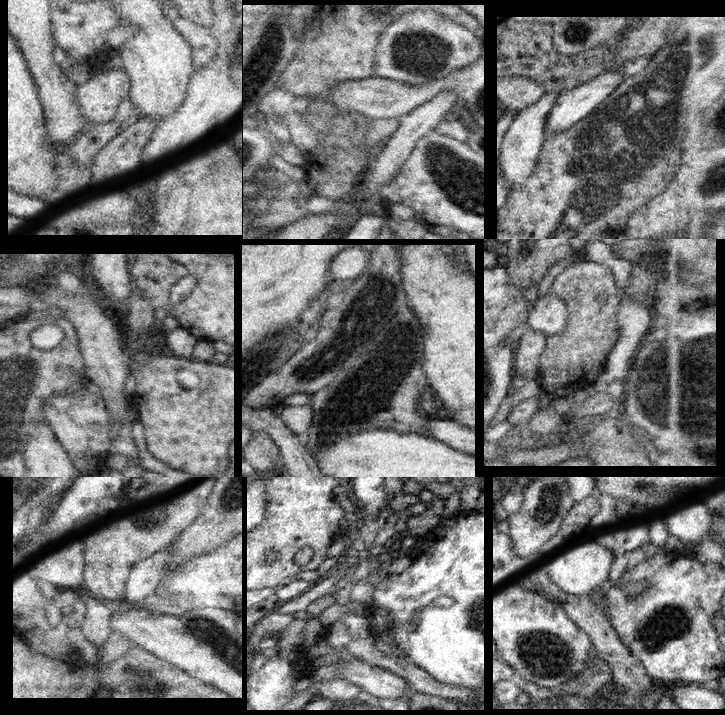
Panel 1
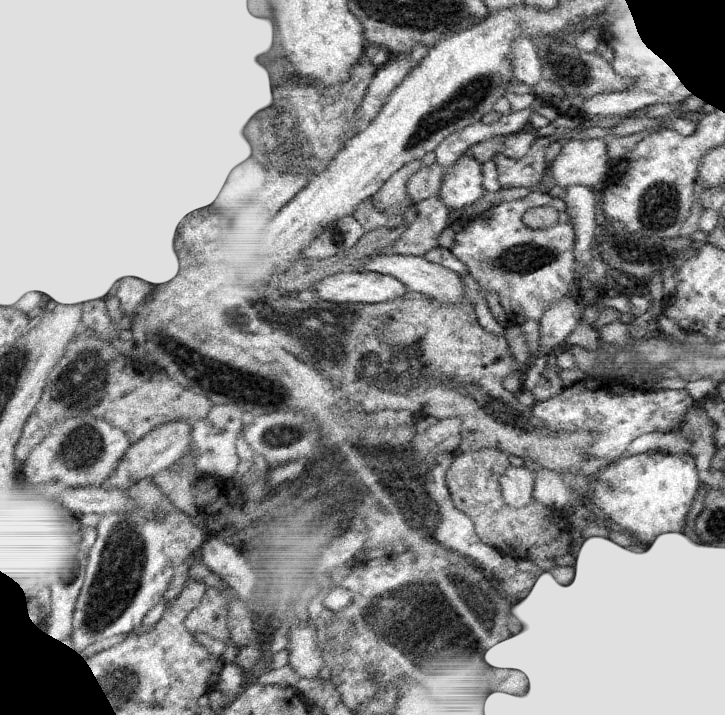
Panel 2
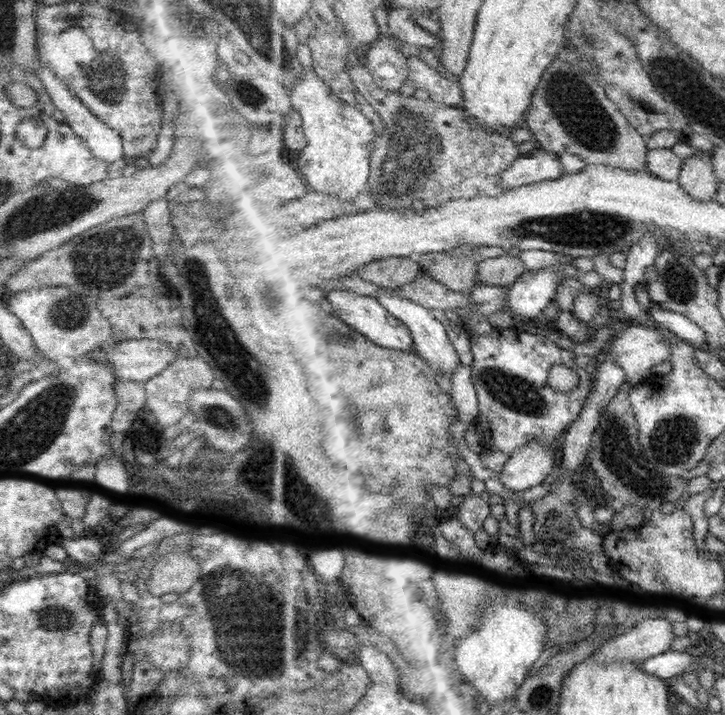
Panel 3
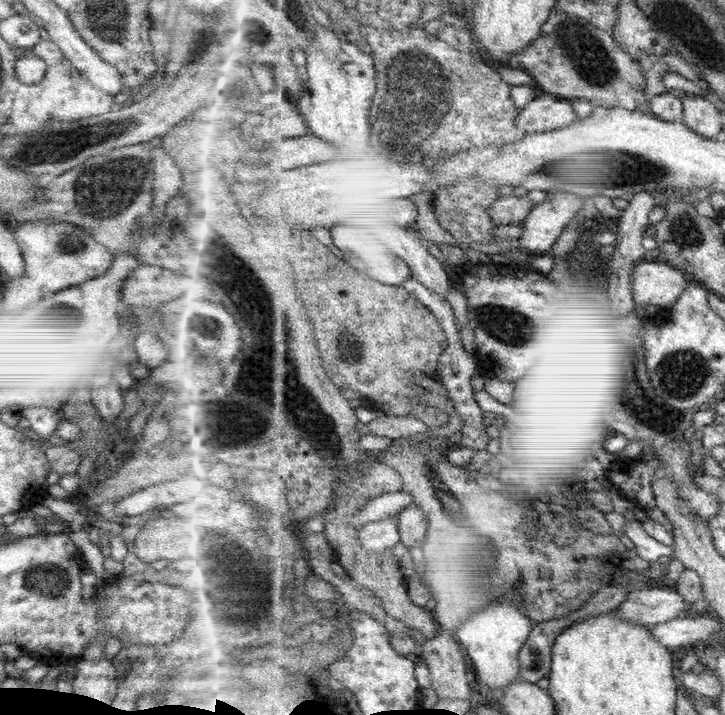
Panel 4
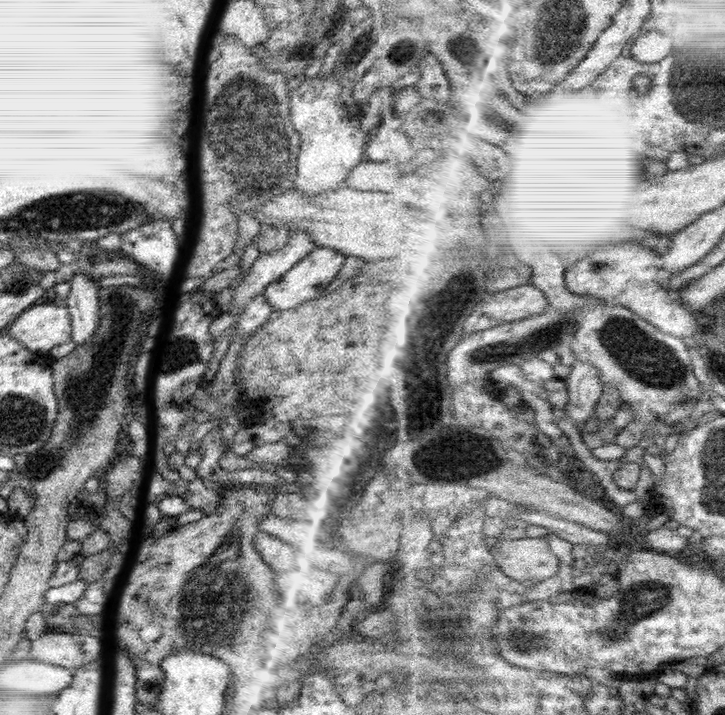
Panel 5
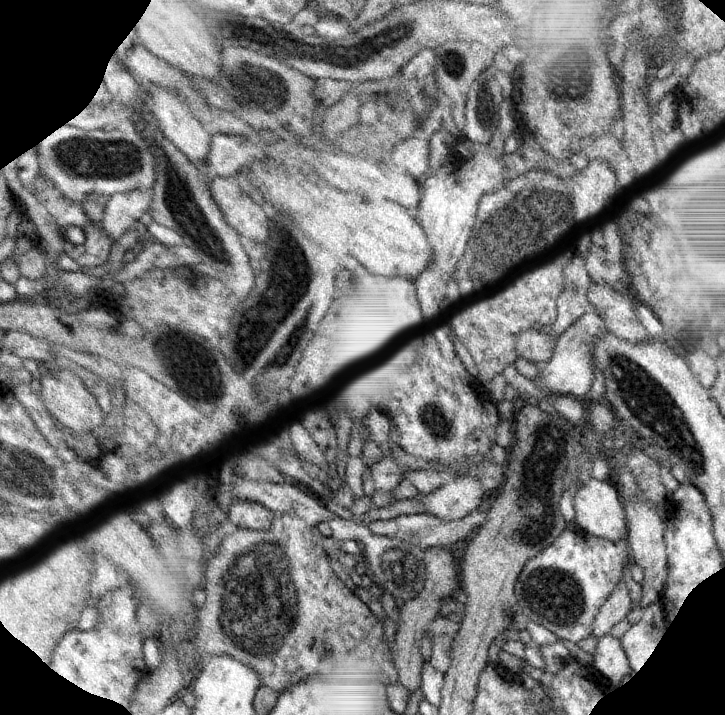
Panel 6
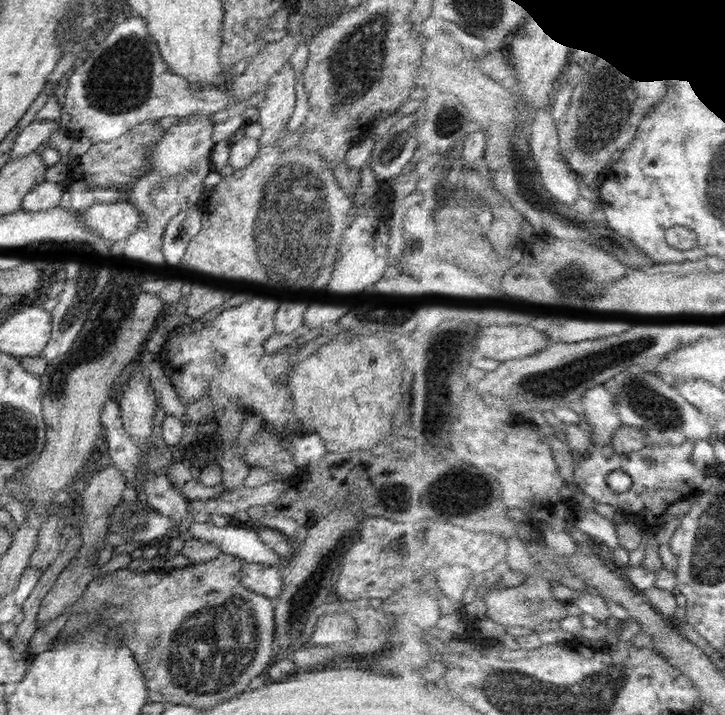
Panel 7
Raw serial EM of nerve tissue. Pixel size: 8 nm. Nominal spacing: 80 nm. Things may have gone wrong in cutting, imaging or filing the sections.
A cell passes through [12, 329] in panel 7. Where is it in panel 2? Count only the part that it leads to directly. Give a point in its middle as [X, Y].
[586, 161]

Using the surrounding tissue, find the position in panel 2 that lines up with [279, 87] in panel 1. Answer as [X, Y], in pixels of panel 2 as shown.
[213, 404]

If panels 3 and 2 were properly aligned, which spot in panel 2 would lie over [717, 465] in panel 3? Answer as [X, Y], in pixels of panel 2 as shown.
[713, 196]

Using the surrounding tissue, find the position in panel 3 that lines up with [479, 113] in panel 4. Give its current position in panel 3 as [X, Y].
[475, 169]

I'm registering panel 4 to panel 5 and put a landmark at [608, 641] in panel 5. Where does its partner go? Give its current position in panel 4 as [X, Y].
[88, 623]

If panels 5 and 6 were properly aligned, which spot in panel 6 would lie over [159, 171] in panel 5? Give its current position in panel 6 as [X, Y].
[595, 304]

